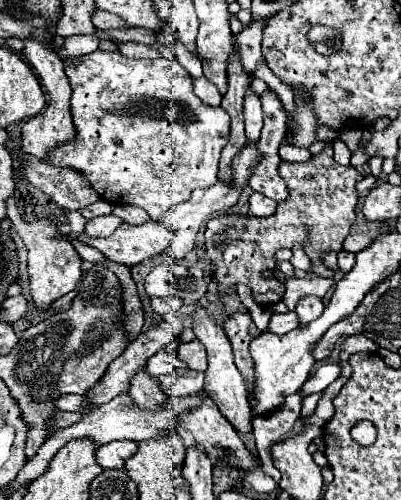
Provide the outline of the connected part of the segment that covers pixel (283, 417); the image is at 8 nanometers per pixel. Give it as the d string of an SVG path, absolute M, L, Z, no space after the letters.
M298 391L294 395L288 395L284 405L280 405L280 411L272 411L268 415L254 415L252 419L258 459L264 473L270 475L274 481L280 481L280 471L272 463L272 443L278 443L286 433L292 431L294 423L300 419L302 399L304 397Z

